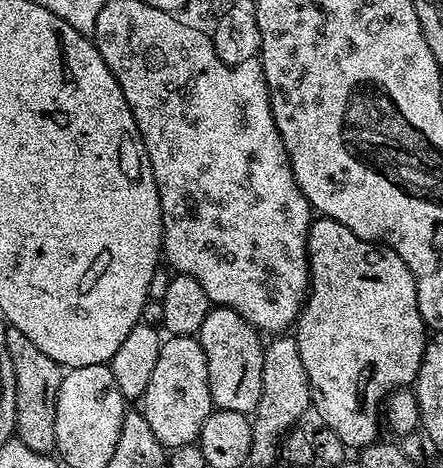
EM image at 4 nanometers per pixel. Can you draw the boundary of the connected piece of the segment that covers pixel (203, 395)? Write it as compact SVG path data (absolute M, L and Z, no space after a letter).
M169 336L162 341L159 348L159 361L155 363L155 372L151 372L151 381L143 399L143 413L151 426L151 431L165 448L179 444L191 444L201 437L201 429L215 407L211 388L207 380L207 356L203 356L200 341L193 336Z

